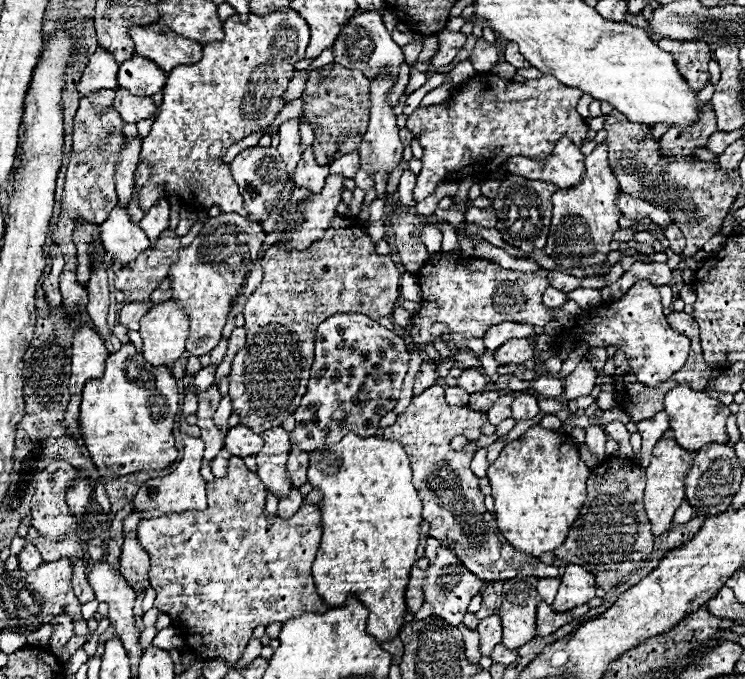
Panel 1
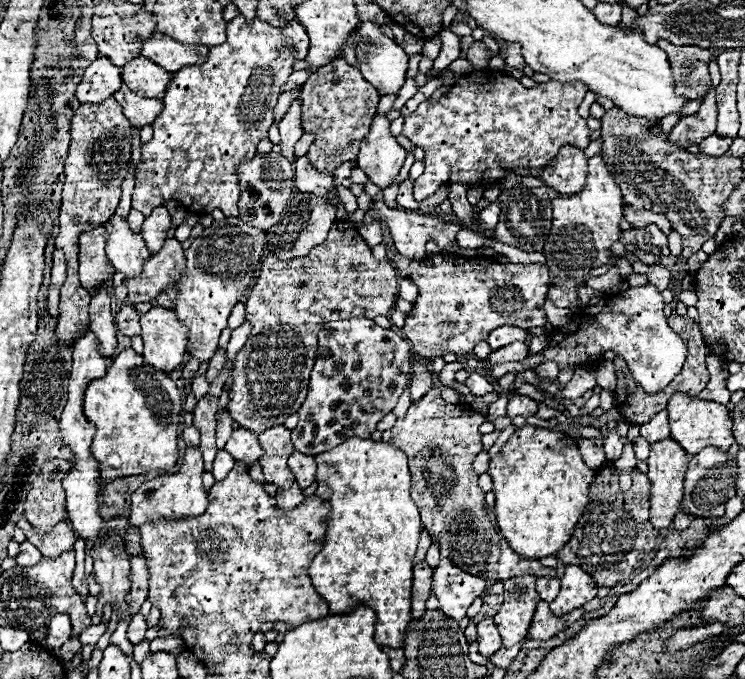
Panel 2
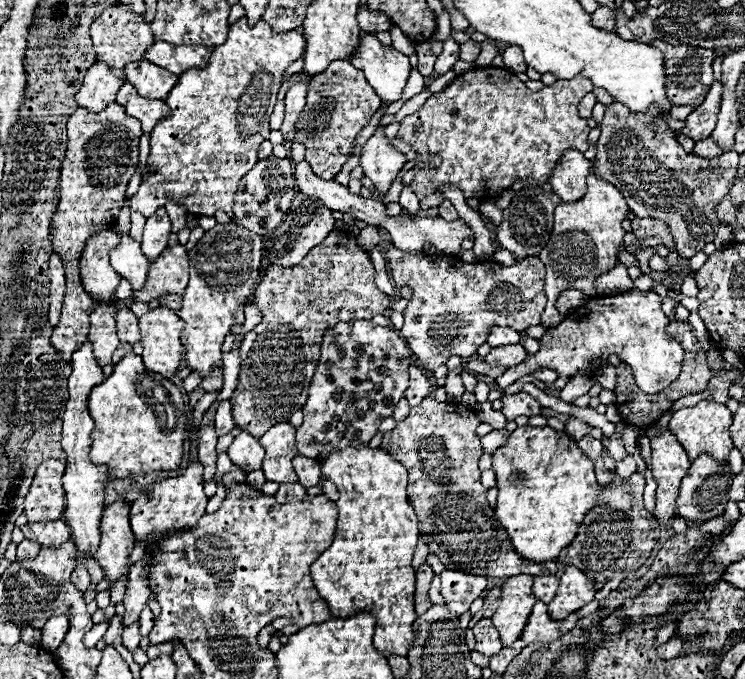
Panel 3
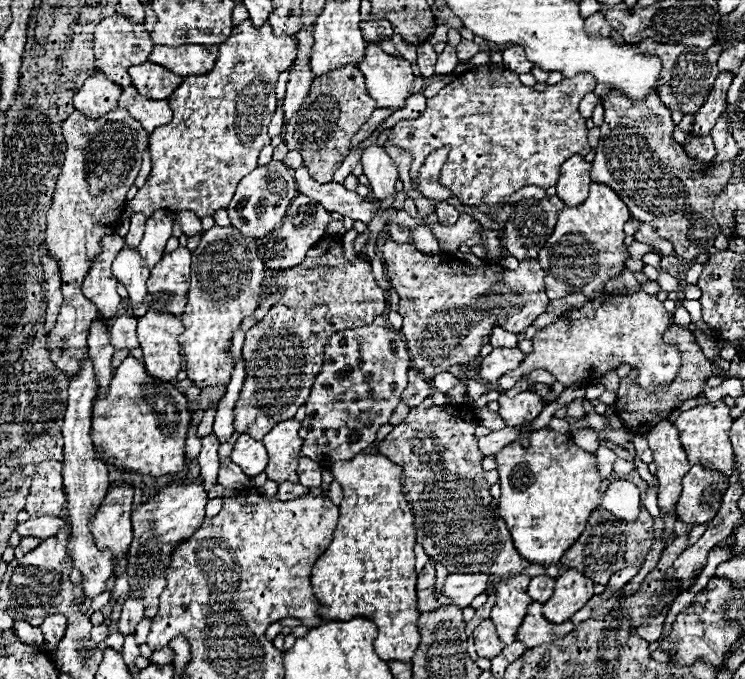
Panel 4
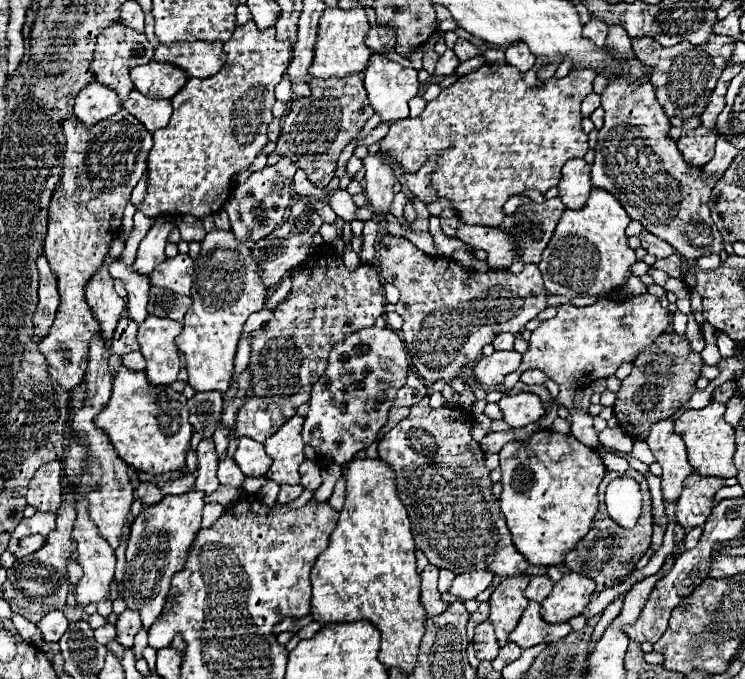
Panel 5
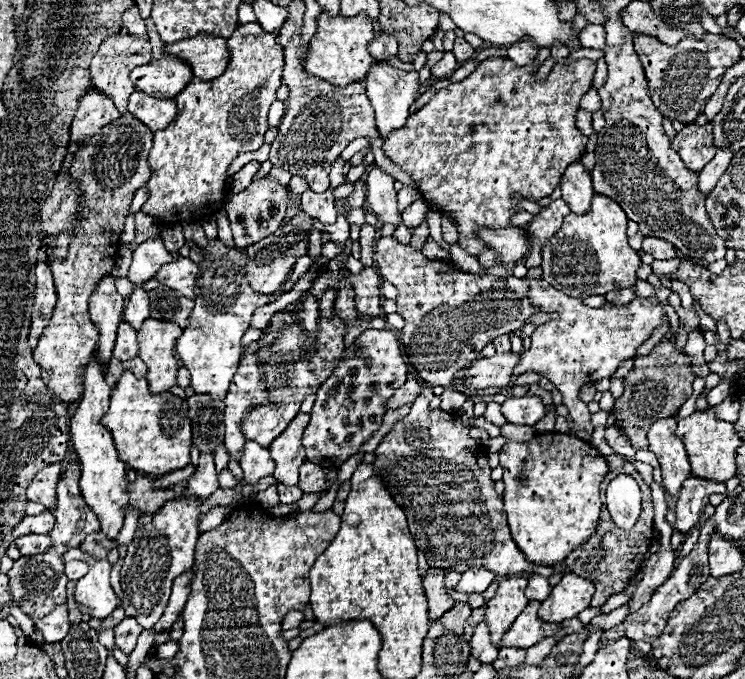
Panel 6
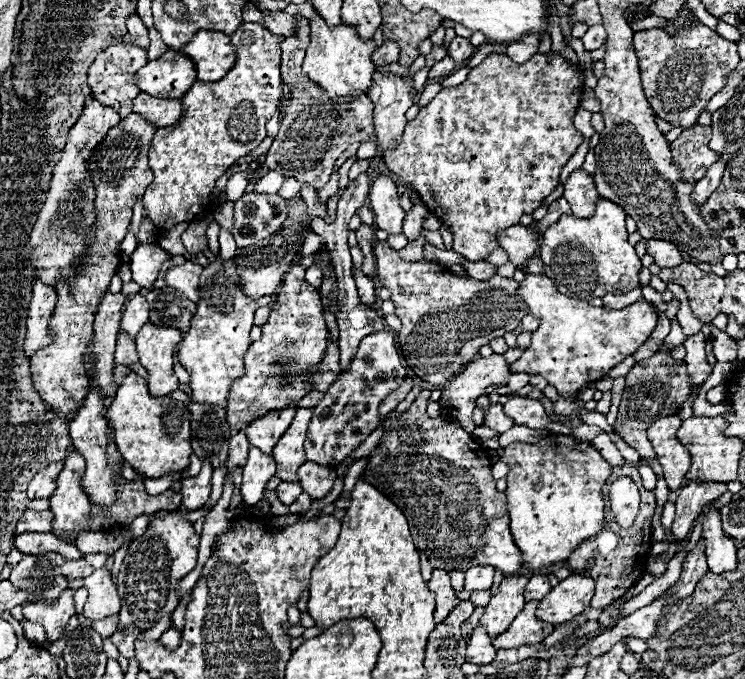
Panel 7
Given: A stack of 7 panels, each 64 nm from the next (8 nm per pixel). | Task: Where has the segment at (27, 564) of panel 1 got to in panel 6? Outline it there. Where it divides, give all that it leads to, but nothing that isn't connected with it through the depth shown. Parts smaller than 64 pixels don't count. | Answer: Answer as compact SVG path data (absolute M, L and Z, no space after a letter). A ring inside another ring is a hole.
M26 534L16 538L16 546L22 556L32 556L48 550L48 546L52 546L52 540L48 538L48 534Z

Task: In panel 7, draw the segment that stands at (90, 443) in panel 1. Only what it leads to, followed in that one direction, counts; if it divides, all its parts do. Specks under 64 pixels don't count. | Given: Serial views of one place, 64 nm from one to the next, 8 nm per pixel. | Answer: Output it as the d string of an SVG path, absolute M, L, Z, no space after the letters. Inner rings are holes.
M134 372L118 386L114 402L106 412L106 422L114 430L116 448L122 460L146 478L162 478L170 472L180 472L190 464L190 420L186 404L170 396L152 398L146 380Z

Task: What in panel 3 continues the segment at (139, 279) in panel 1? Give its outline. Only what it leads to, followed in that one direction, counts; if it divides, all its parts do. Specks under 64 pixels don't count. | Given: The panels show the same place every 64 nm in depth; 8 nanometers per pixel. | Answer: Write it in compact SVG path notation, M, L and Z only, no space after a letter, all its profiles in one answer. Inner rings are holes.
M176 244L166 248L154 262L150 262L144 288L134 292L136 302L158 300L160 294L182 294L188 284L188 252Z

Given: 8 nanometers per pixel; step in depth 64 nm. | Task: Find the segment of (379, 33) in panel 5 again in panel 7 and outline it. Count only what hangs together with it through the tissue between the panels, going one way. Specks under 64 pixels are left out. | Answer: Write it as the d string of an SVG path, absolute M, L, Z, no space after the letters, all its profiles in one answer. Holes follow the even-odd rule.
M384 42L382 46L378 46L374 52L372 52L372 62L378 66L378 68L384 68L388 66L390 62L396 62L398 60L398 54L400 54L400 48L396 42Z

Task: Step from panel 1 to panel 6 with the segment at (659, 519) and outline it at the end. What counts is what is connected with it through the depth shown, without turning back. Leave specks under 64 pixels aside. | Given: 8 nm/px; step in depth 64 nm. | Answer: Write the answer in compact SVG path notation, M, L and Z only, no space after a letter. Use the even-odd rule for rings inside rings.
M660 418L650 426L648 448L658 456L662 468L662 484L668 494L678 496L684 478L692 474L682 440L674 434L676 418Z

